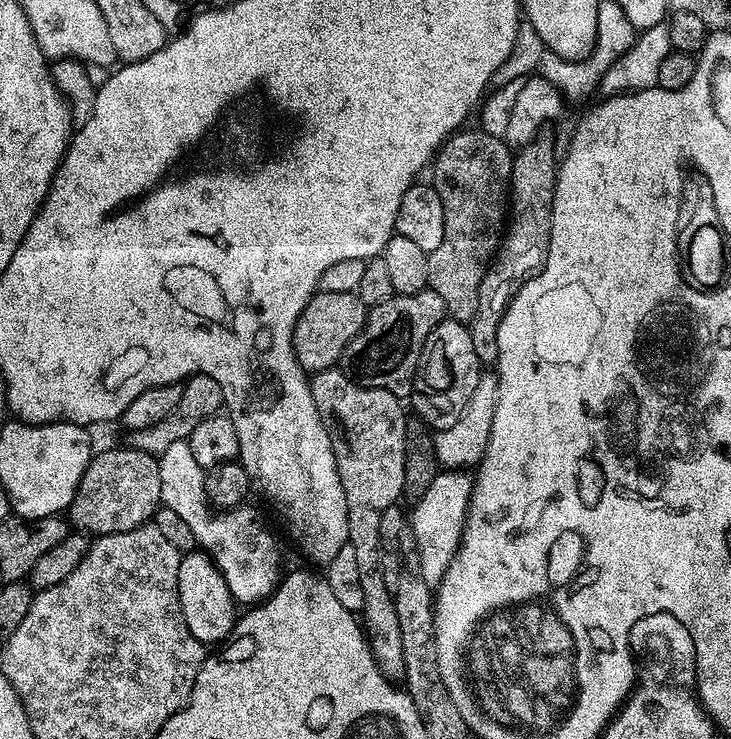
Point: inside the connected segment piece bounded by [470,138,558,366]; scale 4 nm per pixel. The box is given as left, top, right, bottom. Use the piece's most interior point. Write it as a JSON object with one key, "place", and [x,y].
{"place":[526,236]}

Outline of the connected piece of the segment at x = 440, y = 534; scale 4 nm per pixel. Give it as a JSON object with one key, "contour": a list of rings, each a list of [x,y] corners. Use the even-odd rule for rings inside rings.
{"contour":[[[437,471],[434,482],[430,482],[426,494],[422,494],[422,498],[415,501],[413,508],[416,509],[410,512],[410,527],[416,539],[416,553],[420,559],[420,572],[424,576],[425,582],[430,586],[439,585],[440,579],[446,574],[446,570],[454,558],[456,549],[460,547],[460,537],[464,535],[464,519],[468,517],[468,499],[472,496],[473,483],[473,477],[467,471]]]}

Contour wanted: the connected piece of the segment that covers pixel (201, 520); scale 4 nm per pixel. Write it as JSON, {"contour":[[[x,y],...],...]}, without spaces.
{"contour":[[[187,440],[172,443],[158,459],[166,508],[168,504],[169,510],[192,531],[193,538],[200,543],[197,545],[212,557],[222,578],[226,578],[226,586],[230,586],[233,600],[240,606],[255,606],[267,600],[282,579],[280,548],[267,522],[249,506],[214,511],[204,489],[206,470],[198,466]]]}

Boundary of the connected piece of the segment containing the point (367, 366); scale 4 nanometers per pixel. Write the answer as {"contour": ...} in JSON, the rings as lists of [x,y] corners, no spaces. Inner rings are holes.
{"contour":[[[431,290],[405,296],[394,294],[386,302],[371,305],[368,308],[368,317],[364,320],[362,330],[352,339],[350,346],[346,346],[339,367],[347,376],[352,377],[362,386],[386,390],[401,398],[411,397],[412,382],[416,379],[416,368],[420,364],[420,355],[424,349],[426,338],[430,334],[430,330],[434,330],[434,326],[438,326],[445,316],[442,298],[438,298],[438,294]]]}

